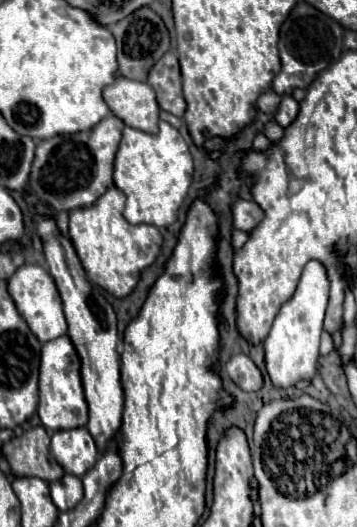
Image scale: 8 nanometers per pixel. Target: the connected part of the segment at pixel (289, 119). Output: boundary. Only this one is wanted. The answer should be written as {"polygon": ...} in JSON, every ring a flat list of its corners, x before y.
{"polygon":[[285,95,283,101,281,101,281,105,279,105,279,111,275,115,275,121,281,127,289,127,297,119,297,113,299,113,299,103,293,97]]}

